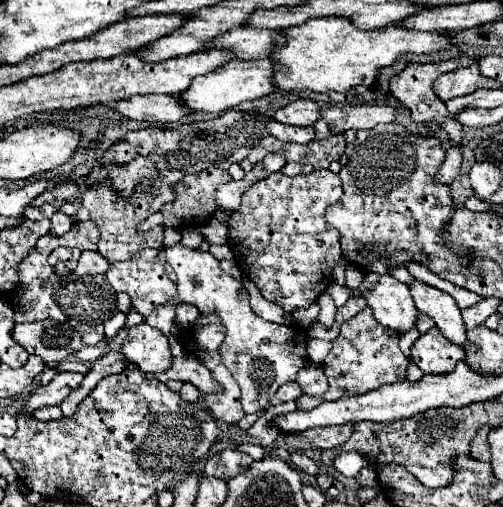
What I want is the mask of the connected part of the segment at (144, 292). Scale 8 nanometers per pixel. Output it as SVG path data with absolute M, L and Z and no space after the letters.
M145 248L145 250L137 252L127 262L115 262L115 264L111 264L105 276L107 276L109 284L117 292L129 294L129 298L133 302L133 308L141 316L149 316L157 304L167 302L167 298L171 298L171 294L175 294L175 284L169 280L169 276L165 274L163 266L165 266L165 252L161 248L157 248L157 250Z

